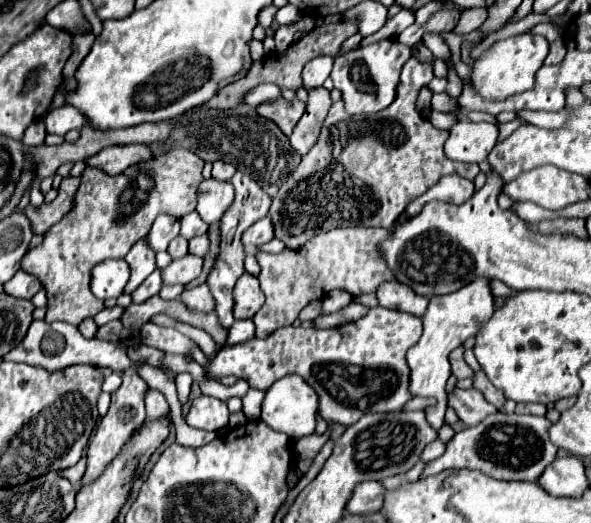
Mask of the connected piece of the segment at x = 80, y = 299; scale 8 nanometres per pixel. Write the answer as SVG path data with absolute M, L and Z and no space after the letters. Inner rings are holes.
M174 147L164 155L152 157L148 161L140 161L114 177L104 175L102 171L96 169L86 169L82 173L82 183L76 193L74 209L44 233L44 241L34 249L30 249L20 265L22 271L36 275L48 293L46 321L48 323L64 321L70 325L78 325L84 319L94 317L98 311L102 311L104 303L96 299L88 287L92 267L104 259L124 259L124 255L132 249L132 245L138 243L148 233L148 227L154 223L158 215L166 213L166 215L184 217L192 213L196 207L196 191L198 185L202 183L202 167L204 161L196 153Z

